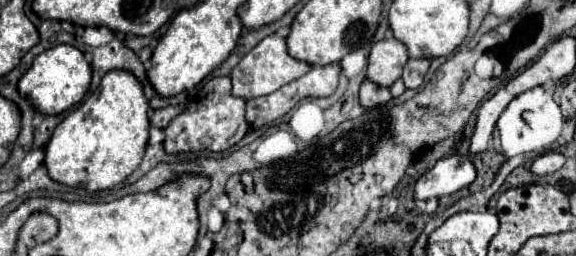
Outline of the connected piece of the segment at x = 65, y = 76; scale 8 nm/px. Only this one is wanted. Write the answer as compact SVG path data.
M57 45L35 57L31 69L19 79L17 89L19 95L25 97L39 113L59 115L83 99L83 95L89 89L89 83L91 83L91 67L85 55L71 45Z

